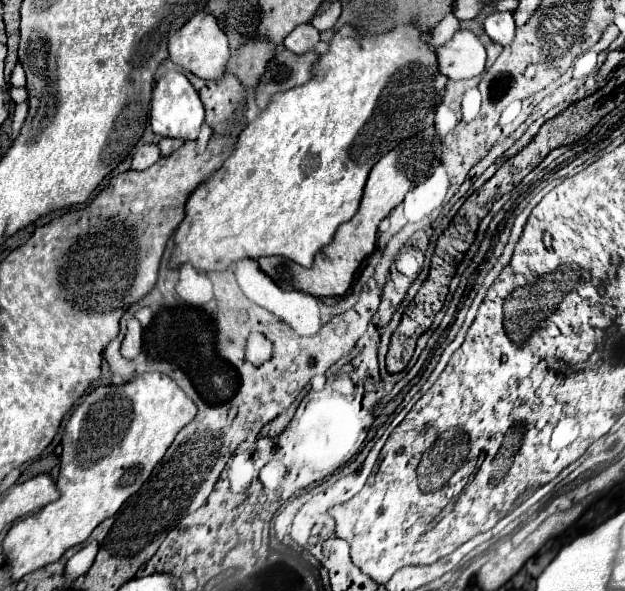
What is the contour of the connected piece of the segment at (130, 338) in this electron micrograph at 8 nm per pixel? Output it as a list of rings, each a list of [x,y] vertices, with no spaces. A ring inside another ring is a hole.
[[[136,319],[128,321],[128,331],[122,341],[122,357],[134,359],[142,349],[142,327]]]

